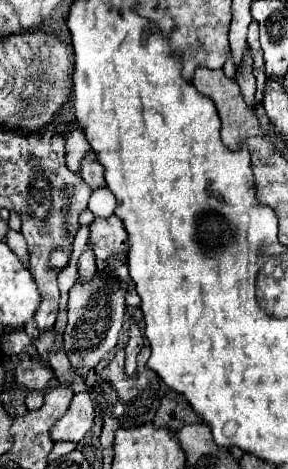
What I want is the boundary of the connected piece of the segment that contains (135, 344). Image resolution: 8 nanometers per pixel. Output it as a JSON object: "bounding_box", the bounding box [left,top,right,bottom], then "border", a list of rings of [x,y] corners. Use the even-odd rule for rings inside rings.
{"bounding_box":[125,317,143,375],"border":[[[131,317],[129,319],[129,341],[127,341],[127,347],[125,347],[125,373],[127,375],[135,373],[135,357],[141,351],[141,347],[143,347],[141,329],[139,329],[137,321]]]}

